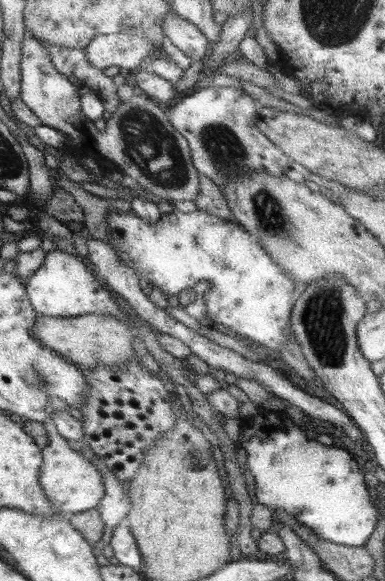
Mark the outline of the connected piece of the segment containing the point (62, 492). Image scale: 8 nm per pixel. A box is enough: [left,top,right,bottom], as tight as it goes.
[38,418,104,514]

